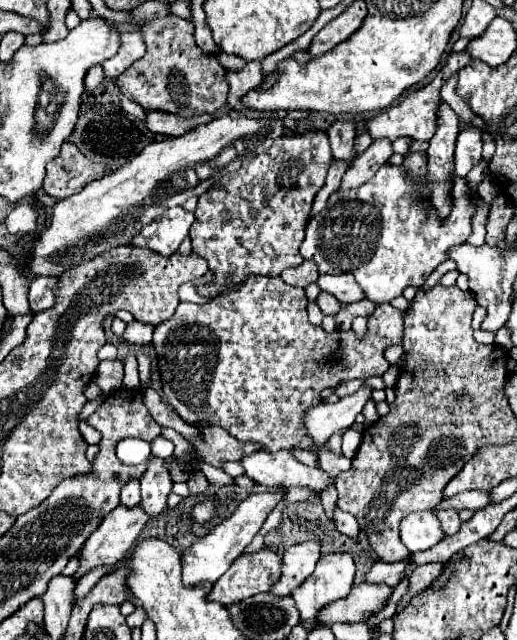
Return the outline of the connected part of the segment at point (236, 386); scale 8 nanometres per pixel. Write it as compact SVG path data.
M249 275L245 277L239 285L233 285L229 289L225 289L221 295L217 295L217 299L209 301L207 305L191 305L191 303L179 303L177 311L173 313L171 319L163 321L161 325L155 327L153 333L153 349L157 355L157 367L159 367L159 375L161 375L161 383L163 383L163 397L165 403L189 425L197 425L197 427L209 427L209 425L221 425L229 435L233 435L235 439L243 441L243 443L257 443L261 445L265 451L281 451L281 449L289 449L289 447L299 447L305 429L301 429L301 413L309 407L309 405L317 405L319 401L319 391L325 387L337 387L341 381L347 379L369 379L373 375L383 375L389 367L387 359L383 357L383 349L387 349L389 345L401 343L401 311L391 307L389 303L379 303L375 307L375 311L367 317L367 331L363 337L357 337L355 331L341 331L335 329L333 333L327 333L323 329L323 325L313 325L307 317L307 297L303 289L297 289L293 285L287 285L285 281L281 281L281 277L265 277L265 275Z

